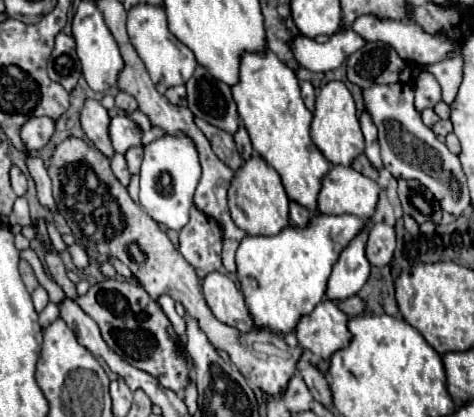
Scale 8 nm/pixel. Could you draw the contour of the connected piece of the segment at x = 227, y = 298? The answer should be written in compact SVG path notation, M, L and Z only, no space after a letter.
M211 272L203 280L203 296L205 296L207 306L211 308L213 316L219 322L223 322L231 328L237 328L241 334L249 334L249 332L257 330L241 290L227 274Z

